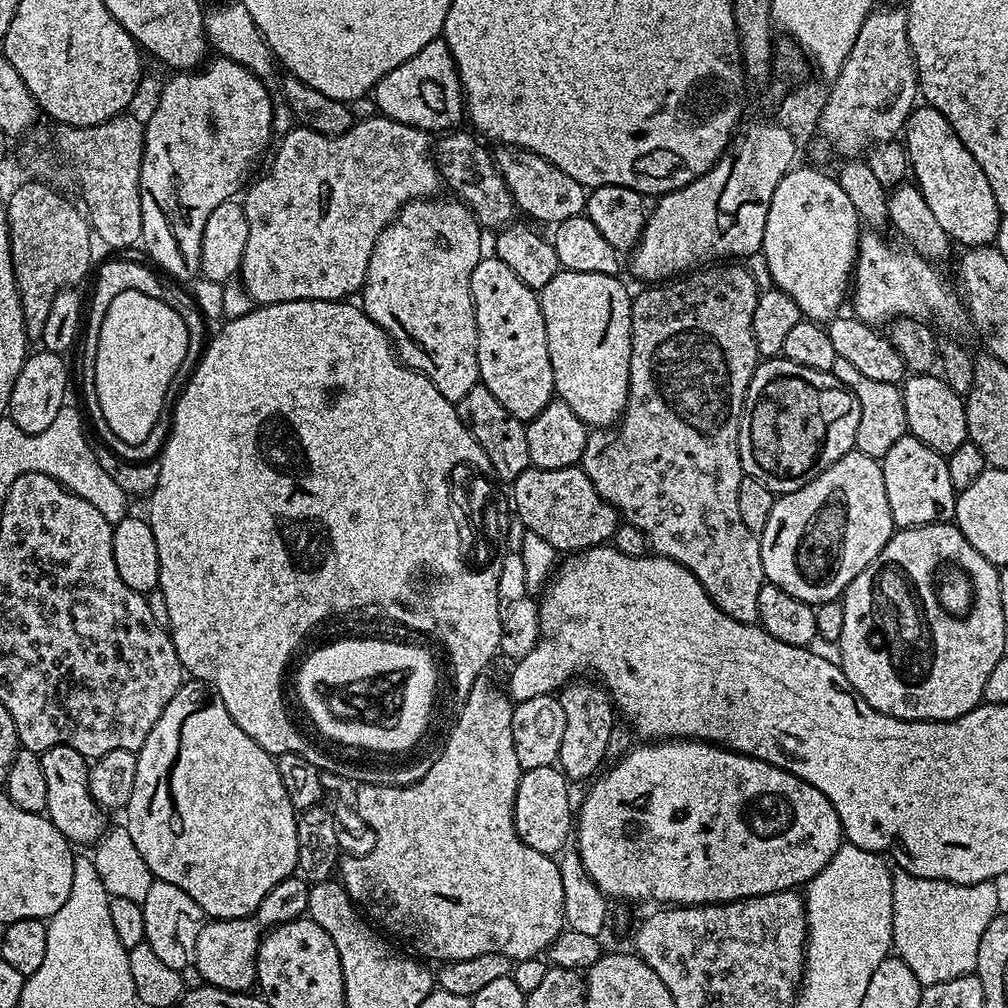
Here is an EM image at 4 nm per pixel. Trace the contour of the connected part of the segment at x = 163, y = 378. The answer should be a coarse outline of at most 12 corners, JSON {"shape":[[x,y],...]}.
{"shape":[[126,290],[94,362],[121,444],[157,431],[188,356],[182,314]]}

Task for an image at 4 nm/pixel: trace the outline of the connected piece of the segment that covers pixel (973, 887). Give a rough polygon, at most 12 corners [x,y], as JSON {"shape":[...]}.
{"shape":[[892,874],[892,947],[922,986],[970,976],[991,880]]}

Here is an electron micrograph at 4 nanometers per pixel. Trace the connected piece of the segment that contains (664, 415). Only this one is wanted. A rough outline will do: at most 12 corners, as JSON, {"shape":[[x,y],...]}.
{"shape":[[740,262],[632,296],[628,404],[579,467],[743,624],[738,515],[762,289]]}

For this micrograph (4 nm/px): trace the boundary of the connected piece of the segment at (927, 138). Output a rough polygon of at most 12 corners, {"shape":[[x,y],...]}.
{"shape":[[913,108],[902,143],[957,245],[995,245],[1002,213],[944,115]]}

